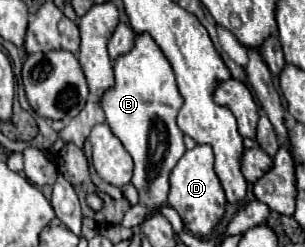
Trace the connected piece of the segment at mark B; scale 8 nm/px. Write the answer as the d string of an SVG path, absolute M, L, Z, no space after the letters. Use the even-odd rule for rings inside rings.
M147 31L135 33L133 49L119 55L113 61L113 69L115 85L103 93L101 107L111 131L119 137L135 161L131 183L139 189L139 203L147 207L147 215L153 215L157 205L167 203L169 173L185 155L183 133L177 127L177 113L183 105L183 97L177 89L171 63Z

